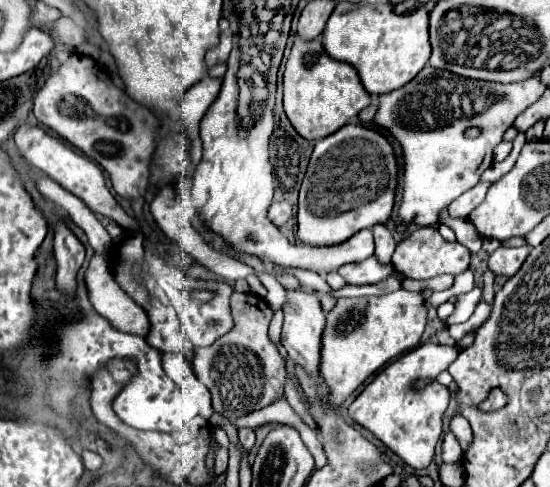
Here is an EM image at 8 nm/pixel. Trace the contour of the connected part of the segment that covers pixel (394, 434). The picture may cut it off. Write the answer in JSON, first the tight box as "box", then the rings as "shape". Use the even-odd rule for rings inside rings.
{"box":[348,343,456,469],"shape":[[[424,343],[406,355],[398,357],[394,363],[384,367],[370,385],[354,399],[348,407],[352,421],[368,429],[376,439],[380,439],[392,453],[396,453],[406,465],[414,469],[424,469],[434,457],[434,447],[440,439],[442,415],[450,403],[448,387],[436,383],[436,377],[448,369],[456,359],[456,347]],[[428,379],[430,383],[422,389],[416,389],[414,383]]]}

